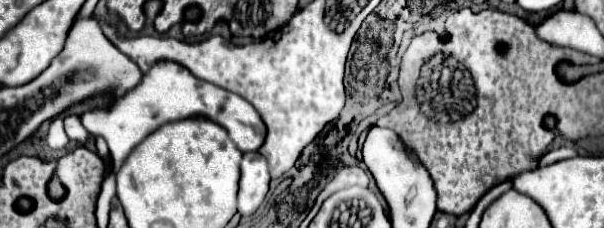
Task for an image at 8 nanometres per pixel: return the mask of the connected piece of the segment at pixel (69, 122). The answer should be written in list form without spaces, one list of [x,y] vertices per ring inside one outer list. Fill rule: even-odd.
[[[66,116],[66,118],[64,118],[64,128],[66,128],[66,134],[68,134],[70,140],[76,140],[76,142],[80,142],[80,144],[86,142],[88,132],[82,128],[78,116]]]

